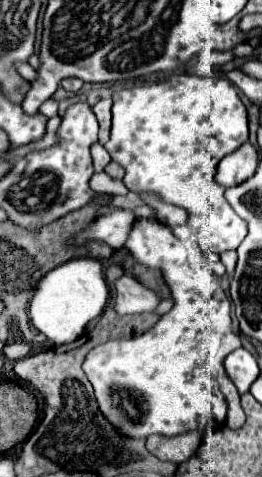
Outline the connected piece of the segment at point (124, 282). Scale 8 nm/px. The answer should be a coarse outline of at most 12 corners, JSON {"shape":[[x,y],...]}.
{"shape":[[134,276],[116,280],[118,314],[152,312],[160,298]]}

